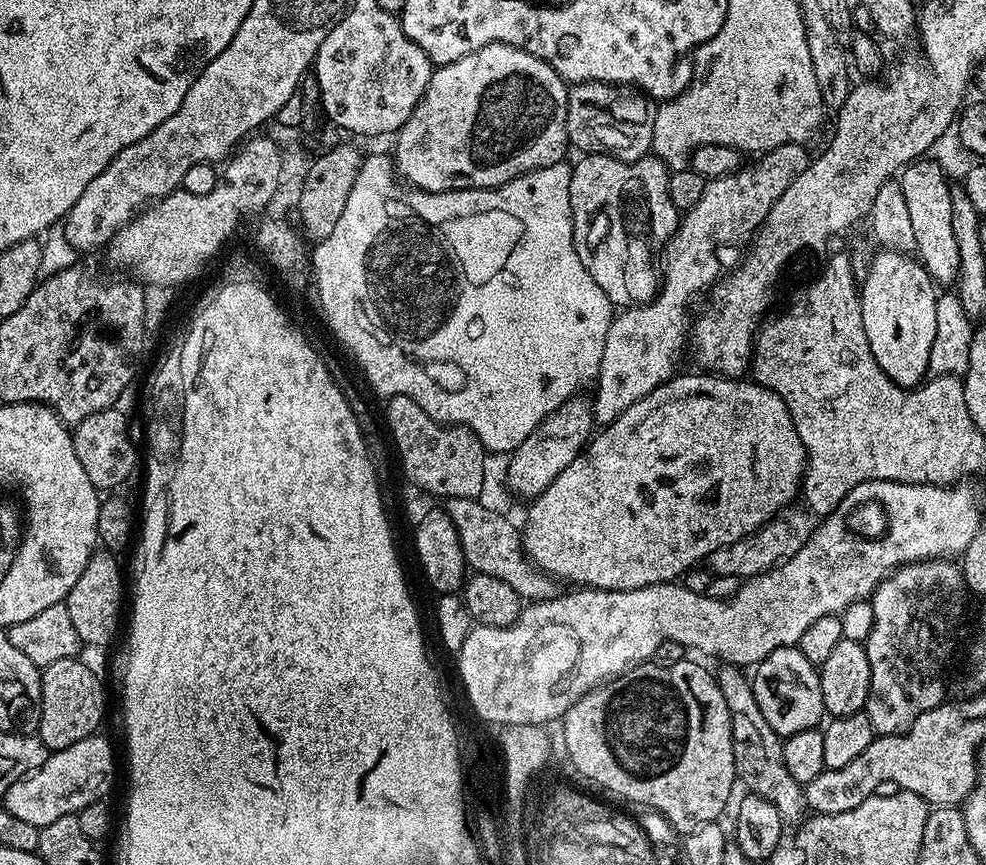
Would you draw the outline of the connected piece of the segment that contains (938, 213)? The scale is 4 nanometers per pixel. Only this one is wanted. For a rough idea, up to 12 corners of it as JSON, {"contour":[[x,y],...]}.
{"contour":[[913,160],[898,183],[915,255],[937,285],[960,275],[953,185],[940,164]]}

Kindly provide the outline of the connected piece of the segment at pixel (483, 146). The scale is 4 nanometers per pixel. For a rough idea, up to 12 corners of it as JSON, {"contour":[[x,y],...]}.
{"contour":[[487,44],[395,133],[422,192],[501,188],[570,152],[569,85]]}

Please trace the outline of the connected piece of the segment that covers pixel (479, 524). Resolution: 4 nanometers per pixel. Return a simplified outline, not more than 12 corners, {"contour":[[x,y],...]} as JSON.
{"contour":[[479,499],[446,511],[473,573],[502,578],[525,601],[557,581],[528,559],[522,532]]}

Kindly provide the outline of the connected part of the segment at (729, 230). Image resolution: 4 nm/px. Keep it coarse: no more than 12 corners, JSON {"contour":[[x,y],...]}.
{"contour":[[748,166],[704,185],[668,239],[660,290],[613,315],[592,423],[613,424],[677,375],[688,307],[716,239],[755,233]]}

